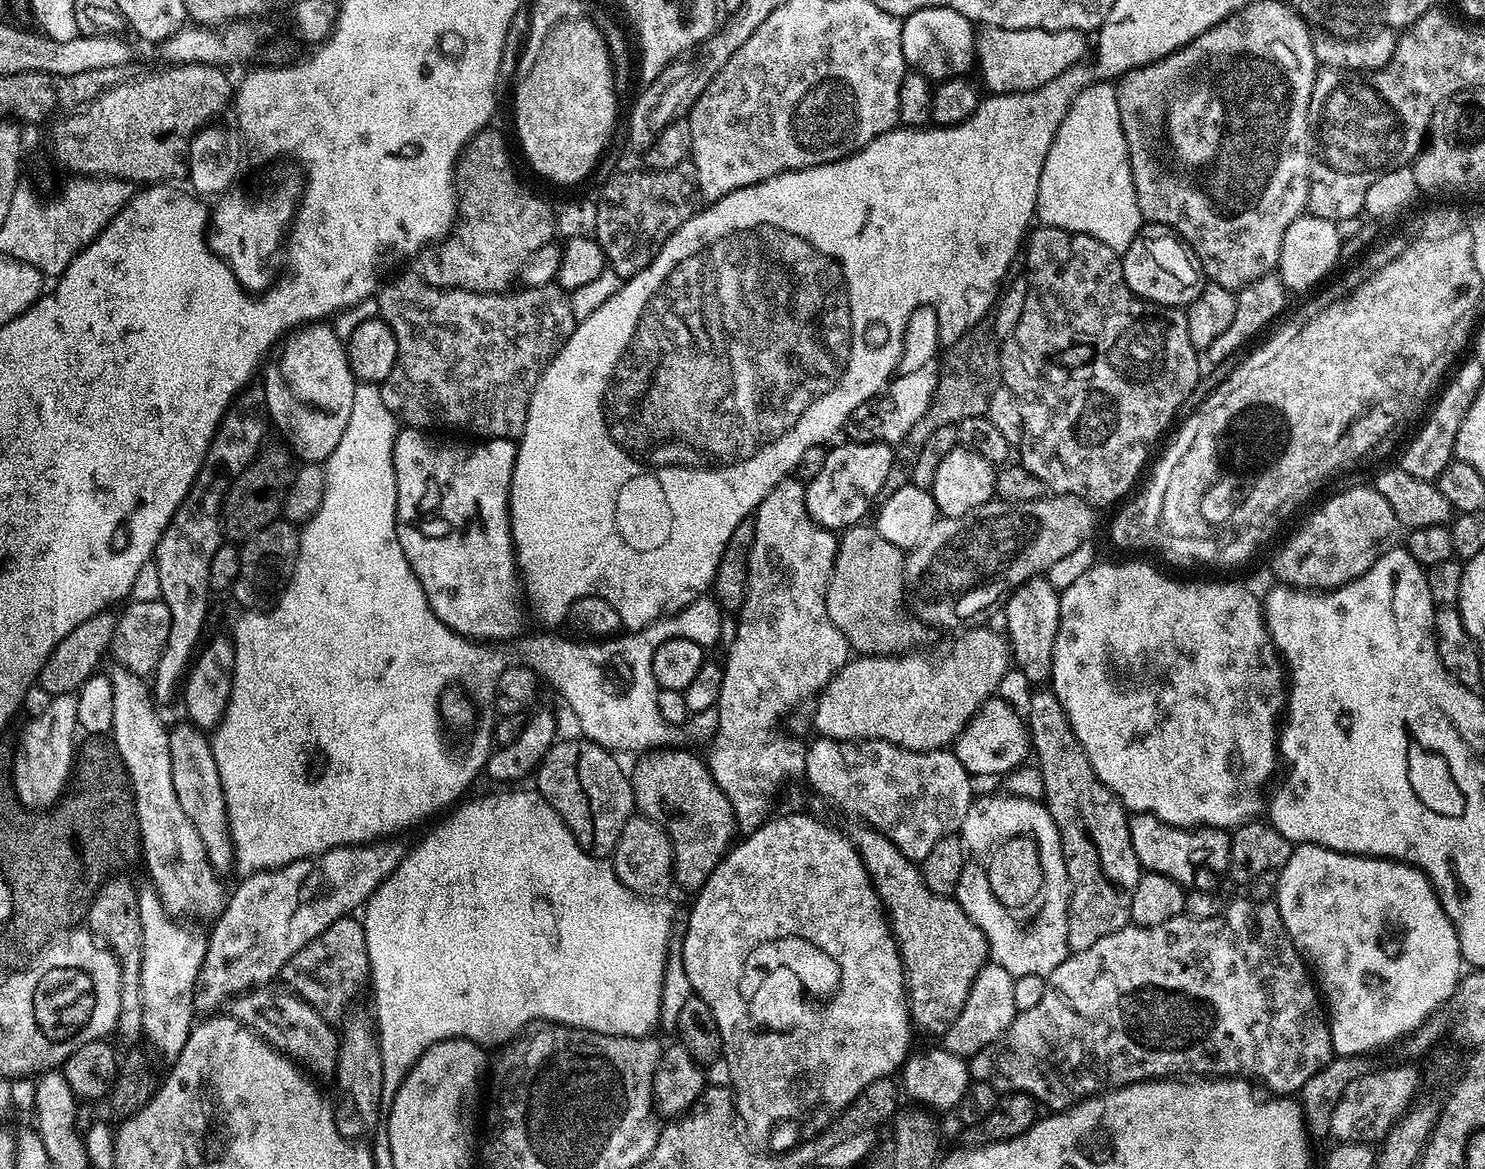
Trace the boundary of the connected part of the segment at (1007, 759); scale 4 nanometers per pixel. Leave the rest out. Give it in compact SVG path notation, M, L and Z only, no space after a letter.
M996 699L985 700L975 715L959 729L954 740L957 758L960 759L966 771L976 778L1008 772L1030 756L1030 737L1021 713L1019 716L1006 701Z

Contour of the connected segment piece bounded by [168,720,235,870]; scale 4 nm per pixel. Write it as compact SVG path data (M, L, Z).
M184 723L171 727L168 736L171 758L171 778L183 813L190 818L195 830L207 850L212 867L223 870L233 865L235 847L228 833L228 815L225 810L225 796L221 788L217 760L214 758L213 743L202 734L196 724Z

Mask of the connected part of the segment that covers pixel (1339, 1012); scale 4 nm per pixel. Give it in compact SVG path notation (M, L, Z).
M1297 844L1292 849L1291 860L1286 861L1283 868L1279 869L1274 903L1280 909L1280 917L1288 936L1296 943L1296 949L1306 958L1318 977L1318 984L1326 997L1326 1008L1330 1013L1332 1051L1337 1057L1368 1054L1371 1048L1376 1048L1380 1044L1388 1044L1391 1040L1399 1041L1407 1037L1424 1024L1429 1013L1441 1002L1446 1001L1460 982L1462 977L1460 934L1452 925L1452 919L1444 912L1444 907L1440 905L1440 897L1437 896L1431 880L1411 864L1375 856L1351 856L1348 852L1335 852L1323 848L1321 844Z

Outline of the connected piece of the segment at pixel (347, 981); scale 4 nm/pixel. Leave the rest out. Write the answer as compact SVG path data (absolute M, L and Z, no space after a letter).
M352 914L335 920L325 932L302 946L302 950L298 950L298 954L286 962L282 980L300 999L307 1000L323 1020L340 1020L346 1010L336 1008L336 996L342 997L346 1005L351 1005L352 995L370 980L370 949L363 923Z

